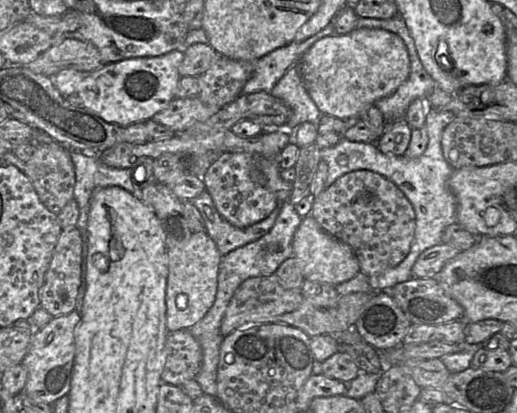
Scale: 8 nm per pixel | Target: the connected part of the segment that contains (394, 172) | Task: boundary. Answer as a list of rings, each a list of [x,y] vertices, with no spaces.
[[[427,110],[425,127],[428,134],[428,144],[424,153],[417,158],[384,154],[375,143],[355,142],[345,138],[342,138],[333,147],[320,149],[320,159],[328,165],[325,188],[349,172],[370,170],[393,182],[414,209],[416,229],[410,251],[396,267],[369,277],[369,284],[374,292],[390,290],[395,285],[411,279],[413,277],[412,268],[420,254],[426,249],[442,243],[442,234],[445,228],[457,222],[456,199],[448,186],[449,178],[454,169],[446,161],[442,151],[443,132],[456,117],[454,113],[449,111]]]

